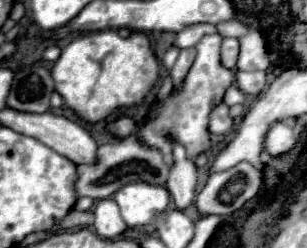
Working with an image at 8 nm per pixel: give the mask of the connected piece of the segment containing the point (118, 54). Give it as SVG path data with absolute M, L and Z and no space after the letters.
M105 29L105 31L93 31L93 33L87 33L87 35L73 39L61 51L59 59L53 63L51 75L55 81L55 89L65 99L65 103L73 111L77 111L81 119L95 123L95 121L103 121L119 107L129 107L129 105L141 103L159 79L159 63L155 59L149 37L145 33L131 31L127 37L121 37L115 29Z

